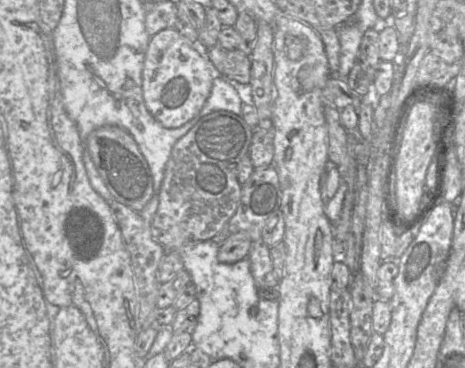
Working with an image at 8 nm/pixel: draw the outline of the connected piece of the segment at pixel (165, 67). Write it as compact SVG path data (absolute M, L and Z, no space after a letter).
M176 28L164 29L153 35L149 41L142 72L143 98L150 114L166 128L178 128L194 118L207 100L213 79L221 76L207 60L207 50L198 40L190 42Z

